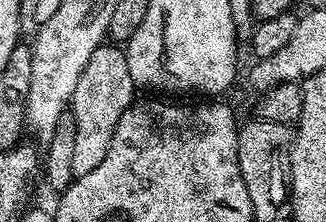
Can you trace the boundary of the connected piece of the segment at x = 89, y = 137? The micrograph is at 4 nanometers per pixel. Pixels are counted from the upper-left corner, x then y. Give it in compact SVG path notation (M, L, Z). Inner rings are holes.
M104 43L97 47L87 61L87 69L80 74L79 85L73 94L71 110L76 117L77 127L71 171L74 178L86 175L99 166L107 150L119 117L135 99L136 87L128 72L124 50L117 45Z

